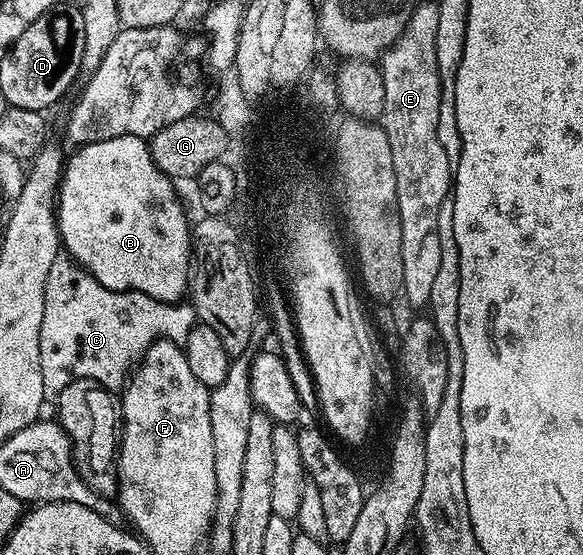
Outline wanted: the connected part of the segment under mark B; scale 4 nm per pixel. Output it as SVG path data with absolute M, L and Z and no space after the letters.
M119 136L106 138L102 142L86 144L75 149L73 156L67 157L63 176L60 180L59 195L56 202L56 220L60 229L60 243L63 251L80 267L84 268L102 286L115 292L141 292L155 300L176 302L188 291L188 277L190 275L190 220L184 217L184 208L176 197L177 185L155 165L151 157L149 141L143 136Z

